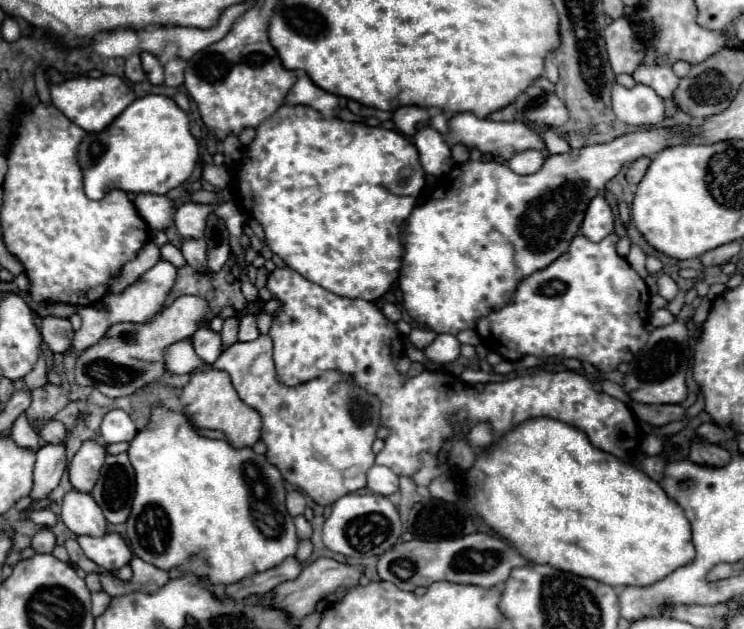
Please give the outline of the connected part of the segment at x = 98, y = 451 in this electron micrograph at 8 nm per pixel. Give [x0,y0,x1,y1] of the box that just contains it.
[68,440,106,492]

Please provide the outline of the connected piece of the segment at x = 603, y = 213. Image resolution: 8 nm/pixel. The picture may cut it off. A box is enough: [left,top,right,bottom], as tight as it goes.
[580,194,614,242]

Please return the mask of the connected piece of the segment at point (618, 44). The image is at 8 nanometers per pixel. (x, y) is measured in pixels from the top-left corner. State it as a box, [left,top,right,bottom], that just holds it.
[604,18,644,74]

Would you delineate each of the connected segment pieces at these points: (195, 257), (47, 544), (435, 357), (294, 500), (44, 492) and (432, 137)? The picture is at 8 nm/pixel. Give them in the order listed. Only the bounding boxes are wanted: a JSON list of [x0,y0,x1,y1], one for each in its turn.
[[182,240,210,274],[32,528,56,554],[422,334,460,364],[286,490,306,516],[30,442,66,500],[414,126,454,176]]

